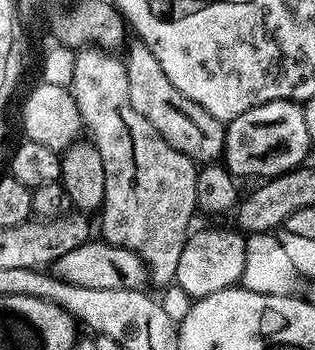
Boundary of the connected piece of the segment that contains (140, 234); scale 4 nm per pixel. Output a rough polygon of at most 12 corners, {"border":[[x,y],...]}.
{"border":[[75,53],[105,162],[102,239],[171,284],[199,168],[129,102],[123,60]]}

